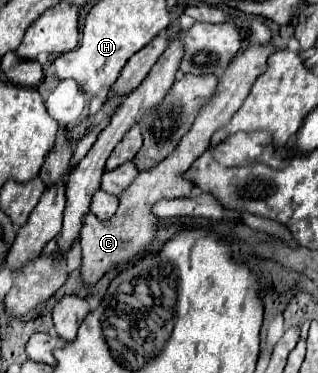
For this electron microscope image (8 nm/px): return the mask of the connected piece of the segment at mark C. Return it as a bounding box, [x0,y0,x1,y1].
[79,44,275,284]

